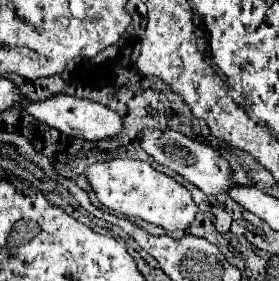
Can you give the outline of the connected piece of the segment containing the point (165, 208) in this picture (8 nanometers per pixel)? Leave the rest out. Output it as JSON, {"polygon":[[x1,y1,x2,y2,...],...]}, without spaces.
{"polygon":[[115,158,95,162,85,170,85,176,101,206,115,210,127,218,141,218,145,222,161,226,167,232,187,230,193,224,199,210,191,198,191,192,185,186,175,182,171,176,155,170,149,162,143,160]]}

